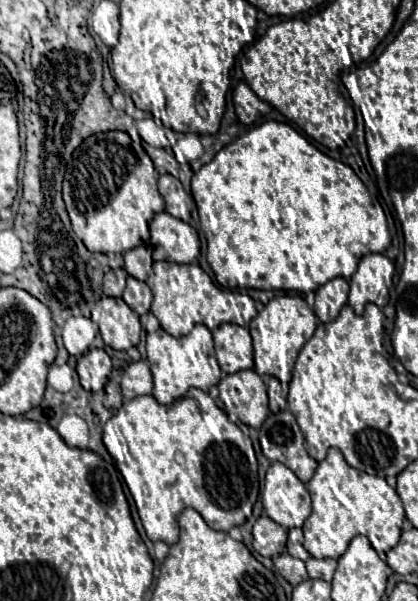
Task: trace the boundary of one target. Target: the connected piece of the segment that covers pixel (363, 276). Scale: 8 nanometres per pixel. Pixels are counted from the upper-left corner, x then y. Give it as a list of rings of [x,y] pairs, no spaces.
[[[369,253],[361,259],[349,282],[349,305],[357,315],[365,311],[367,303],[375,303],[379,309],[387,305],[393,271],[393,263],[381,253]]]

